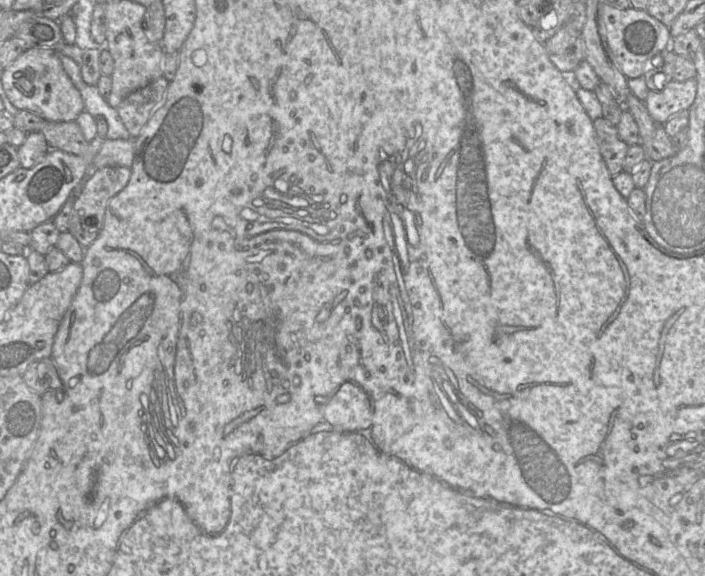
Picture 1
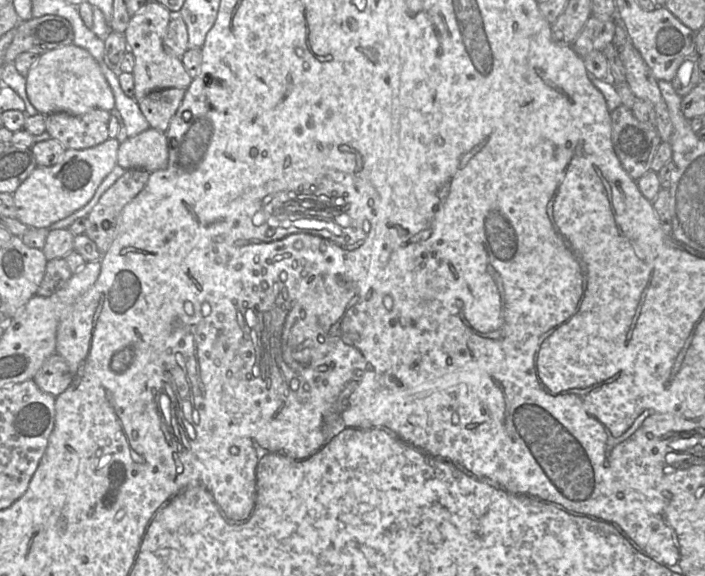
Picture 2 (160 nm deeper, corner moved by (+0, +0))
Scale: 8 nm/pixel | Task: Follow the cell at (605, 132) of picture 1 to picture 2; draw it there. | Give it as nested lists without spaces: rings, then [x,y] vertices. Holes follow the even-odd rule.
[[[620,106],[611,111],[611,139],[614,152],[634,181],[651,171],[651,163],[662,143],[656,127],[639,121],[632,109]]]

